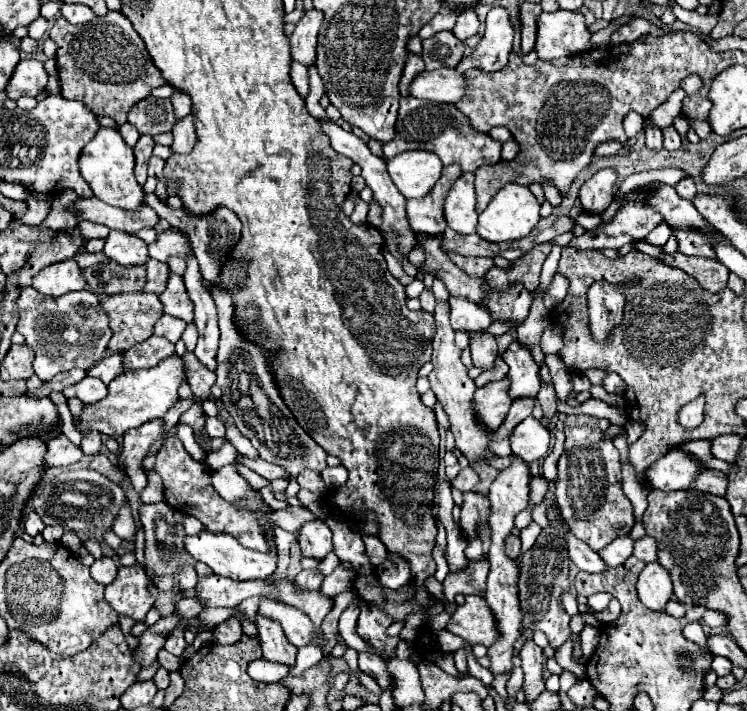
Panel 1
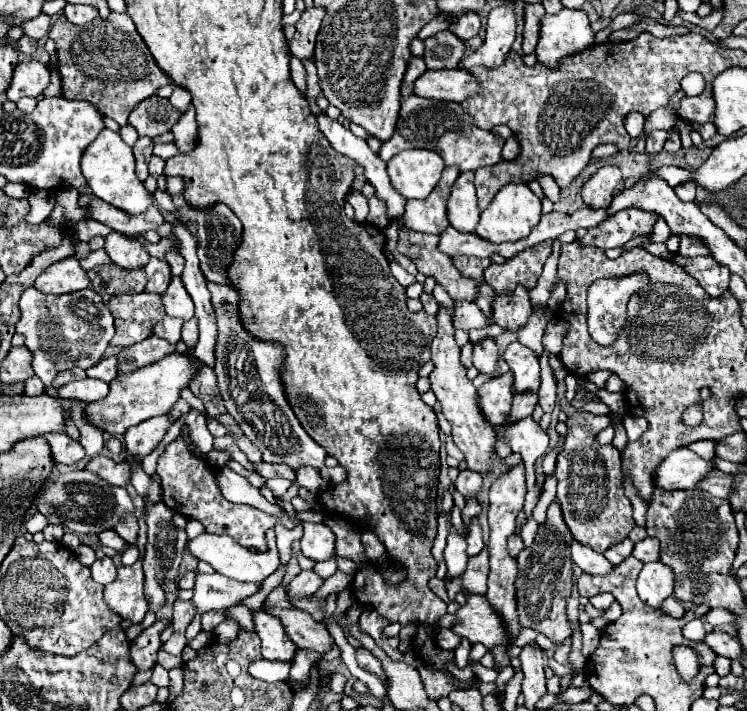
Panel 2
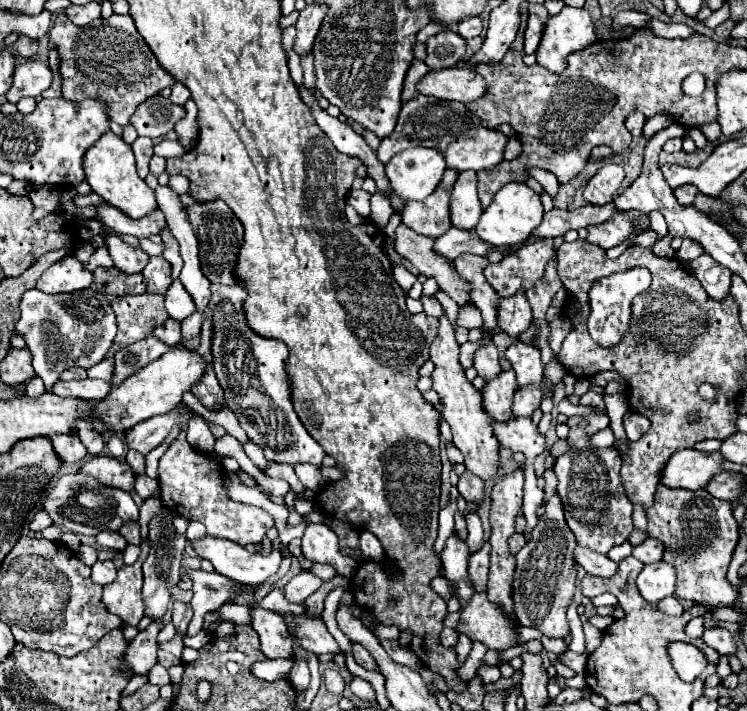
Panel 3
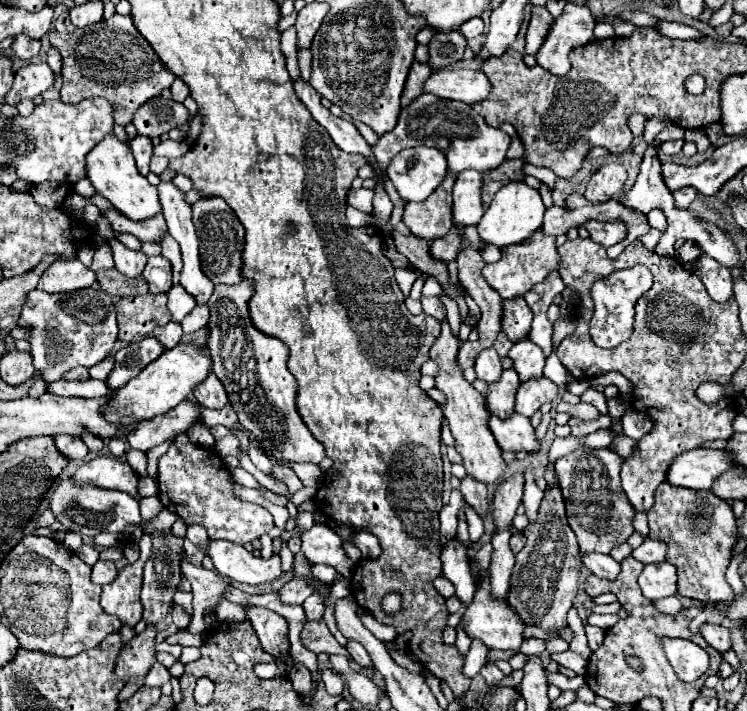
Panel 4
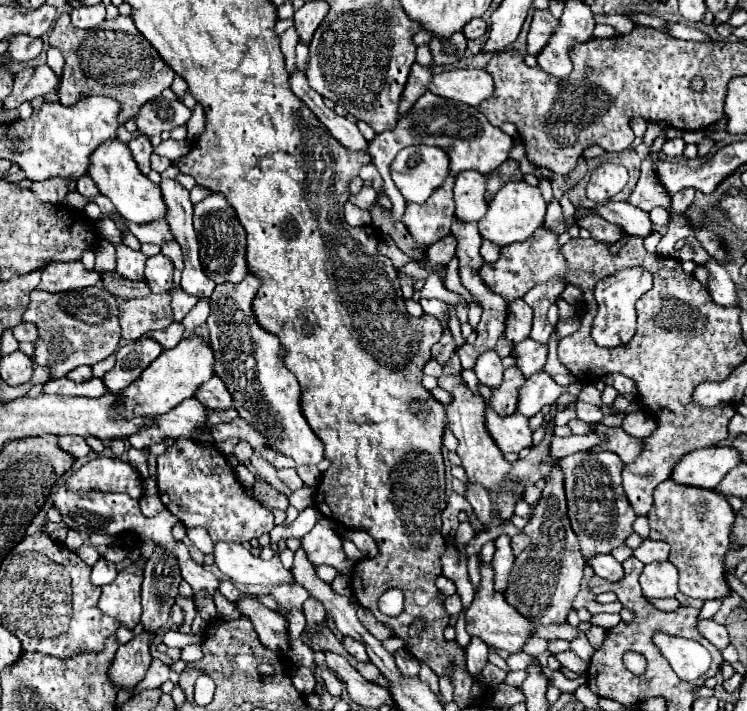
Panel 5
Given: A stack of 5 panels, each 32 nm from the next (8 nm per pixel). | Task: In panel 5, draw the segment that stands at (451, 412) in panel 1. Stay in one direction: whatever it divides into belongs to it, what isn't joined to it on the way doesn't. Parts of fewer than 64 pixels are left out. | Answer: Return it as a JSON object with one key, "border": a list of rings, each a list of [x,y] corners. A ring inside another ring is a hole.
{"border":[[[444,328],[442,332],[442,338],[432,346],[432,358],[440,364],[440,366],[446,366],[450,362],[450,358],[456,354],[456,344],[454,344],[454,338],[450,334],[448,328]],[[460,374],[440,376],[438,386],[452,396],[452,402],[446,406],[446,418],[448,418],[448,428],[458,438],[456,452],[462,458],[462,466],[466,470],[468,480],[484,484],[486,488],[500,488],[508,480],[506,476],[508,476],[512,464],[504,460],[502,452],[496,448],[492,436],[488,436],[488,430],[484,428],[484,406],[486,406],[484,398],[478,392],[470,390]]]}

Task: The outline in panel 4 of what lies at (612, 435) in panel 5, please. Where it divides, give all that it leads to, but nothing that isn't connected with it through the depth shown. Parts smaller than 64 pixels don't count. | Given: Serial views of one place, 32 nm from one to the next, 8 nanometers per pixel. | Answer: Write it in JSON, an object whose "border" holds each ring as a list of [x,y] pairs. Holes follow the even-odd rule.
{"border":[[[614,436],[614,442],[610,444],[610,448],[614,452],[618,452],[622,458],[628,458],[634,452],[634,444],[636,442],[632,438],[628,438],[628,436]]]}

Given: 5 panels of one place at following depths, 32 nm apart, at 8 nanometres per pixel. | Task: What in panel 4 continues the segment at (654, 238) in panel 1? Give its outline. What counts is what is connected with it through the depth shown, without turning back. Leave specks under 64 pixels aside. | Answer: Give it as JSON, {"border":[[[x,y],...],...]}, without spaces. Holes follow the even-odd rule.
{"border":[[[652,210],[652,212],[648,212],[648,220],[650,220],[650,226],[652,226],[652,228],[656,228],[656,230],[660,230],[660,232],[666,230],[666,216],[664,216],[662,210]]]}

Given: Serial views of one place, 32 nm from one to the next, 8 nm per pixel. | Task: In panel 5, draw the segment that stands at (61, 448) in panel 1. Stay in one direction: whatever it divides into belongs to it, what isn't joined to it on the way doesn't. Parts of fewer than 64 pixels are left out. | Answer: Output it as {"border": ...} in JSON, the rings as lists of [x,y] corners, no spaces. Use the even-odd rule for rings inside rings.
{"border":[[[58,436],[58,444],[64,452],[68,452],[74,458],[84,458],[90,452],[90,446],[80,436]]]}

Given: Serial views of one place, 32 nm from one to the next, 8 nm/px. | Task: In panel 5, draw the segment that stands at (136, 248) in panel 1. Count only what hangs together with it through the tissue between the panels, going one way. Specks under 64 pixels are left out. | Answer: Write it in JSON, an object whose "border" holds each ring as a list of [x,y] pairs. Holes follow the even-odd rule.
{"border":[[[114,244],[114,248],[116,248],[116,272],[128,280],[144,280],[144,264],[148,256],[124,244]]]}

